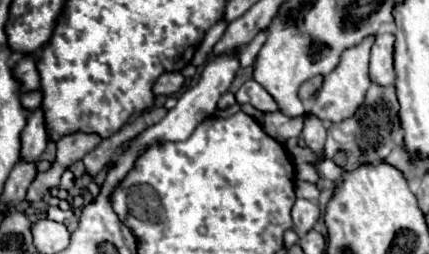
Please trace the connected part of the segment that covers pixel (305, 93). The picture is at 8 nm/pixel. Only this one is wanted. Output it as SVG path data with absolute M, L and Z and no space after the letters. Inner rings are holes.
M321 75L307 79L307 83L303 83L303 87L299 87L299 97L301 99L309 99L321 87L321 83L323 83L323 77Z

